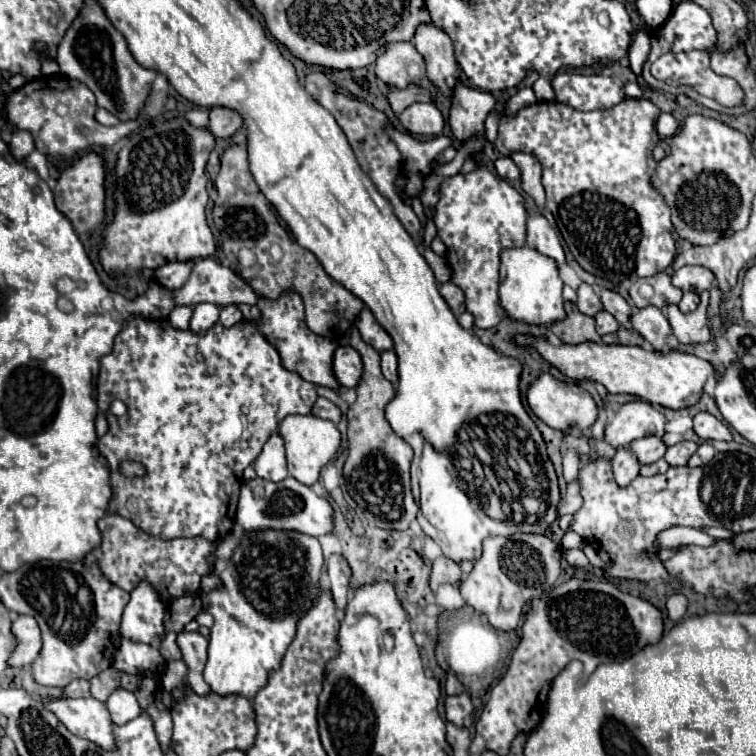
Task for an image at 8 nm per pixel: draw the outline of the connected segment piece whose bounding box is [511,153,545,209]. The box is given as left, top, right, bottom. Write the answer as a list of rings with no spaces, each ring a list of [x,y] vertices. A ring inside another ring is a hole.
[[[513,153],[511,155],[513,163],[521,171],[521,189],[533,197],[537,207],[545,207],[545,189],[541,185],[541,165],[533,155],[527,153]]]

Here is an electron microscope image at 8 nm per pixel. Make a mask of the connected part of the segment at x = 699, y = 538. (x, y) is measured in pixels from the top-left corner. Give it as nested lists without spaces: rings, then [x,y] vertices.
[[[669,527],[665,531],[661,531],[657,537],[655,537],[655,551],[661,551],[661,549],[677,549],[681,545],[713,545],[713,537],[709,537],[707,533],[699,531],[699,529],[693,529],[693,527]]]

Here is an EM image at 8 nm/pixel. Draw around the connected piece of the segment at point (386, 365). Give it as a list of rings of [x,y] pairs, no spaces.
[[[393,349],[381,353],[381,369],[383,369],[385,379],[391,381],[397,387],[397,381],[399,381],[399,373],[397,373],[397,353]]]

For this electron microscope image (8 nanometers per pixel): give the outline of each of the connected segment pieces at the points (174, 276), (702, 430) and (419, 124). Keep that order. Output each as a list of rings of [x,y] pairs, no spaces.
[[[173,261],[173,263],[165,263],[155,271],[155,281],[171,291],[177,291],[185,285],[185,281],[189,279],[191,271],[193,271],[195,261]]]
[[[697,413],[693,417],[693,431],[703,441],[733,441],[729,427],[711,413]]]
[[[413,103],[399,115],[401,125],[411,135],[425,135],[425,137],[437,137],[443,131],[443,115],[441,111],[431,103]]]

